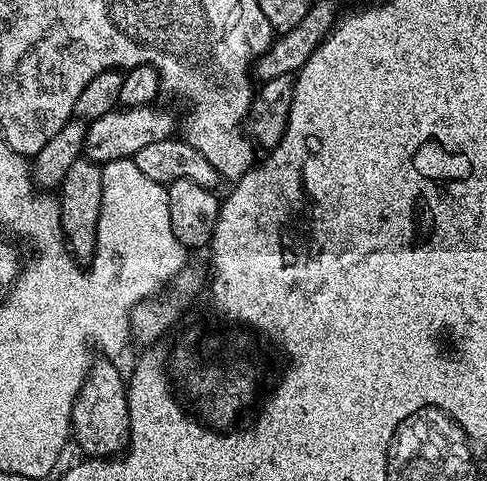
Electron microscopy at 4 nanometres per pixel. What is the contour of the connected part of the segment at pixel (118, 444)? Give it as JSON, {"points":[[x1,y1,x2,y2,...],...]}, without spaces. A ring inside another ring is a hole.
{"points":[[111,360,96,361,76,401,72,405,71,430,74,443,92,459,110,459,124,453,129,446,130,412,128,385,124,373]]}

